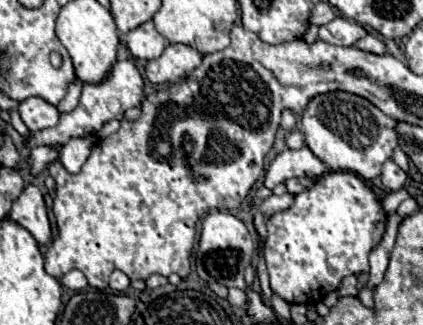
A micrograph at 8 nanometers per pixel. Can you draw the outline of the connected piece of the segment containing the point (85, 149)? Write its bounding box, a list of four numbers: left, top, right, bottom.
[58,137,94,173]

